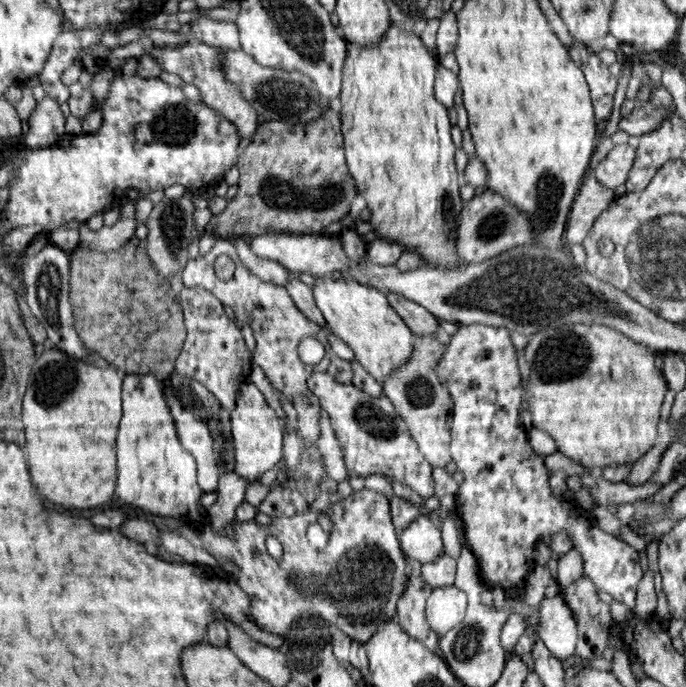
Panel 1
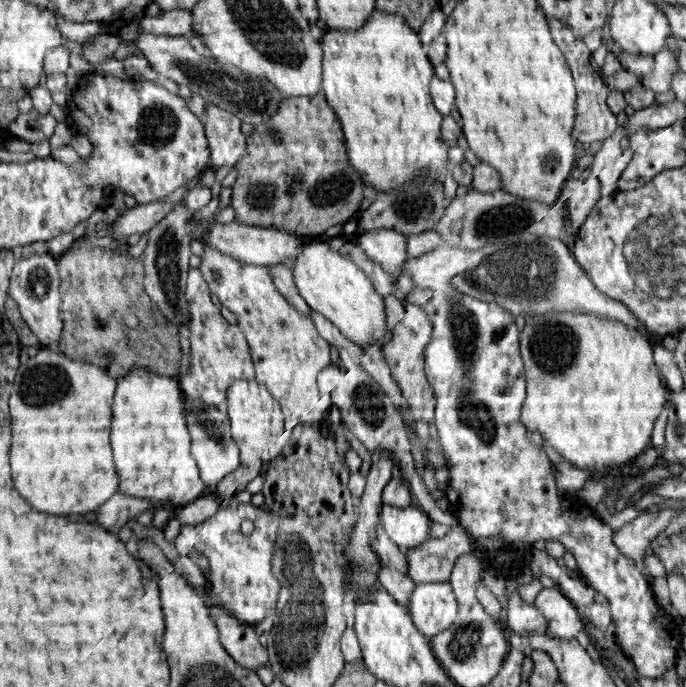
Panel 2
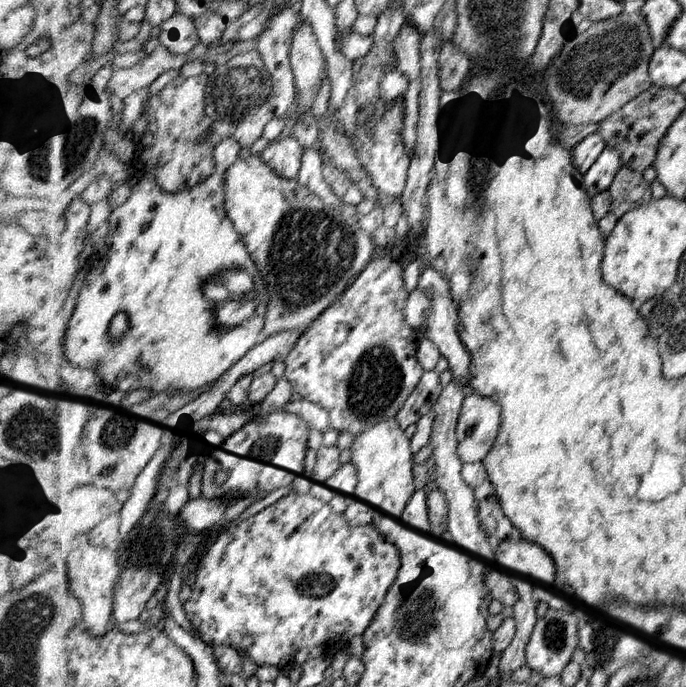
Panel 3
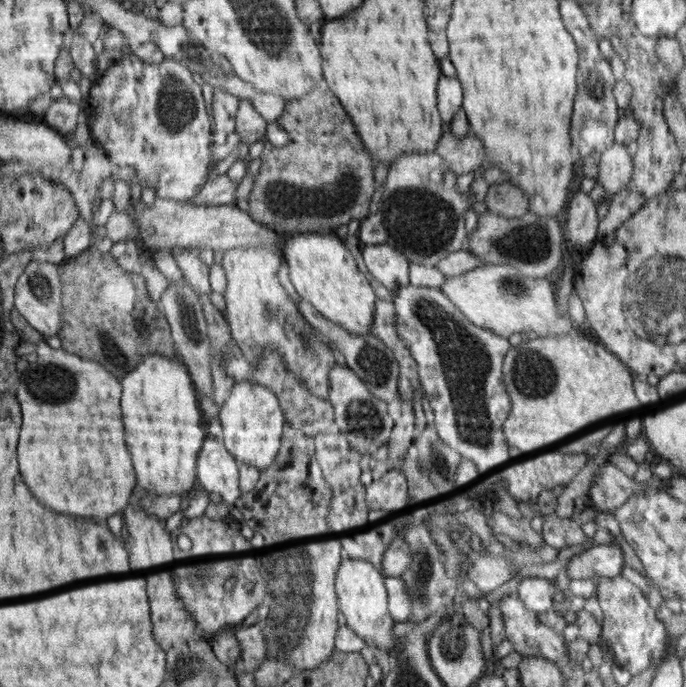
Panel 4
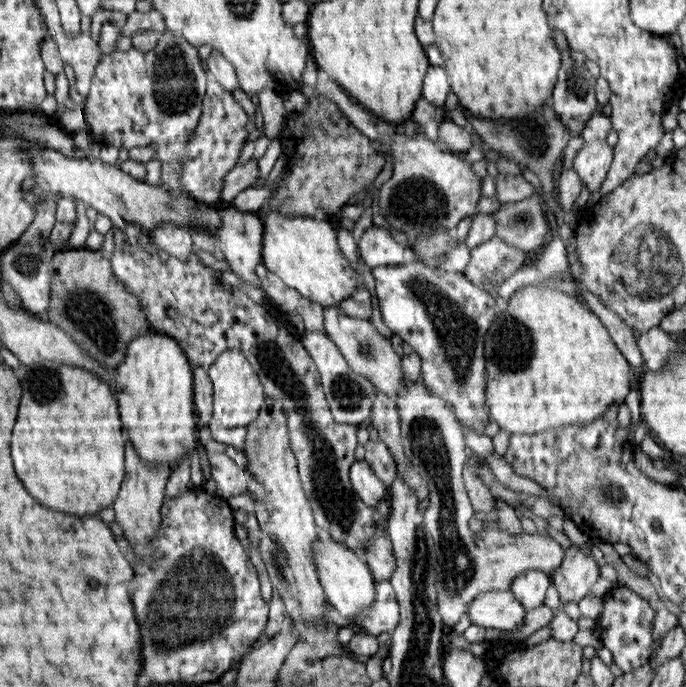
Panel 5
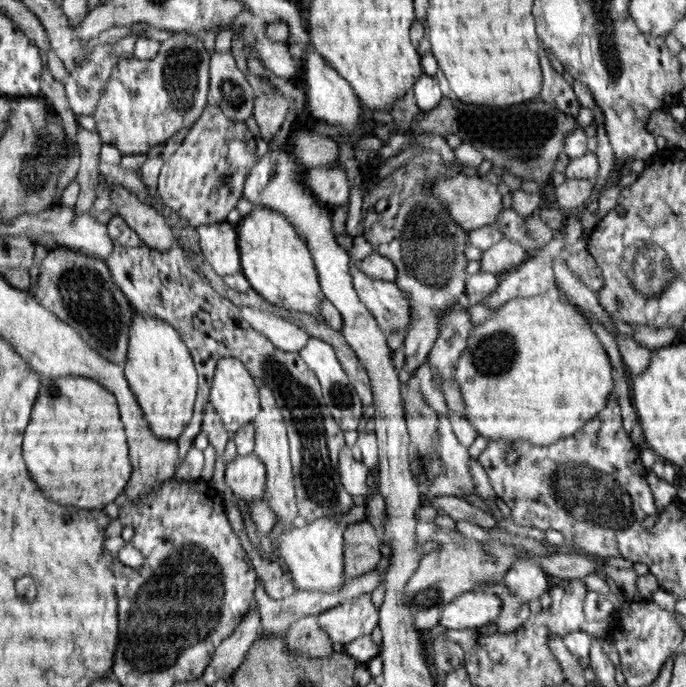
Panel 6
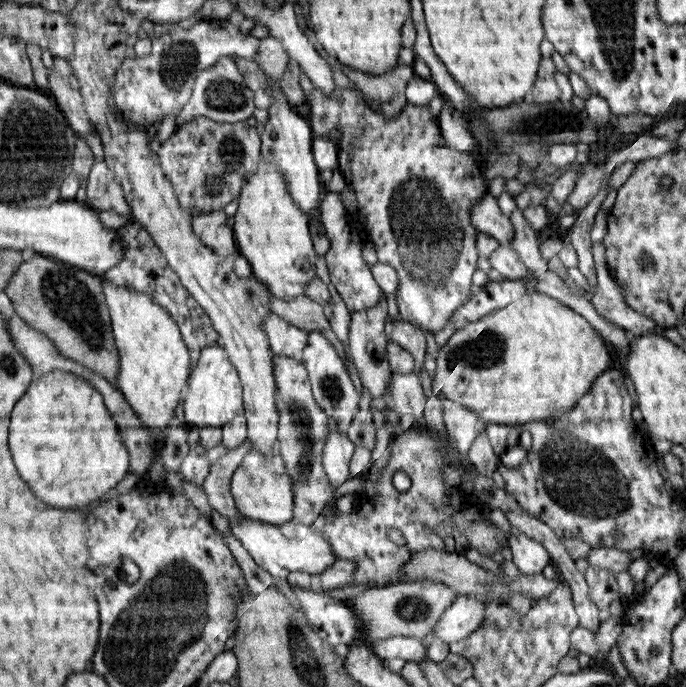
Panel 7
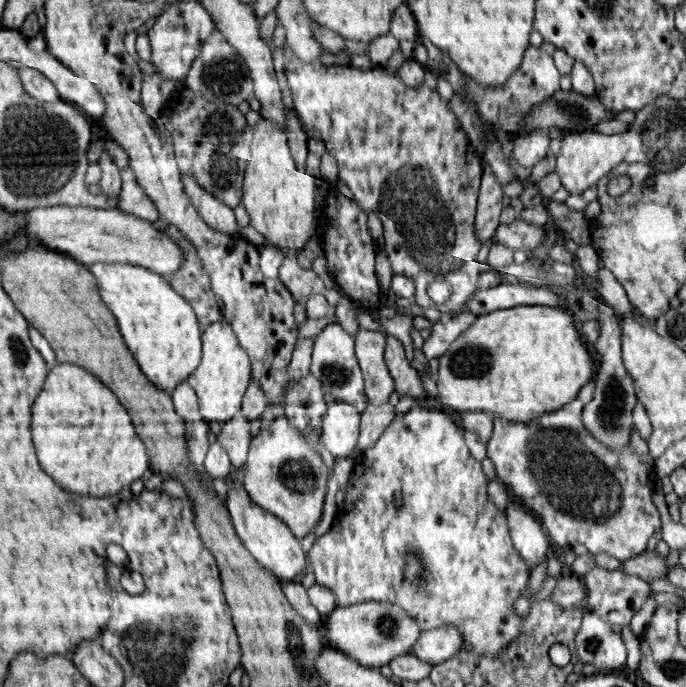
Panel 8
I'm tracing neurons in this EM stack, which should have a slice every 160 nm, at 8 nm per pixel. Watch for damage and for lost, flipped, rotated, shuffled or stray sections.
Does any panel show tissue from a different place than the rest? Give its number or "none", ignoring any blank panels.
3

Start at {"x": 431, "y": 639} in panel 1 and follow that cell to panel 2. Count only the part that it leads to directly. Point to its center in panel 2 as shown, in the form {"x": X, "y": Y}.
{"x": 395, "y": 576}

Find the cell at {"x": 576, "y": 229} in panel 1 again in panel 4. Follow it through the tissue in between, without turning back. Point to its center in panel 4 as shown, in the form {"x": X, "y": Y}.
{"x": 582, "y": 226}

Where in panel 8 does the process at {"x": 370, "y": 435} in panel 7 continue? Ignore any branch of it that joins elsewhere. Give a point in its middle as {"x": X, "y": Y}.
{"x": 370, "y": 353}

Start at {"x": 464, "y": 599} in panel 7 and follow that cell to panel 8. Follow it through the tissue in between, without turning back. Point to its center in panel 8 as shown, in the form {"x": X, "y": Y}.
{"x": 437, "y": 646}

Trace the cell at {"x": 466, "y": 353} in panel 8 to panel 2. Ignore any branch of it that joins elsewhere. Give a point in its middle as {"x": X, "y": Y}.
{"x": 595, "y": 388}

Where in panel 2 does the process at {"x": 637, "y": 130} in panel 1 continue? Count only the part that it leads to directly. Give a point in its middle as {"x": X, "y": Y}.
{"x": 595, "y": 123}

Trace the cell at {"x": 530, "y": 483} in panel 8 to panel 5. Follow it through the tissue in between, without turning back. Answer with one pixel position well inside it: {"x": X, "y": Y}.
{"x": 595, "y": 477}

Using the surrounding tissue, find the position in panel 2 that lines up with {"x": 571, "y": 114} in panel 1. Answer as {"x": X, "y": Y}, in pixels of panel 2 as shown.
{"x": 563, "y": 120}

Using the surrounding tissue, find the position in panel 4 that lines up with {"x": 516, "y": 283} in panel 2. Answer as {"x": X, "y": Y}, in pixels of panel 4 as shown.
{"x": 512, "y": 317}

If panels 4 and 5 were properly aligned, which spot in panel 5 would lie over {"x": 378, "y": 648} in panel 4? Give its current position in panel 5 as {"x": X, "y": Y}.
{"x": 384, "y": 652}

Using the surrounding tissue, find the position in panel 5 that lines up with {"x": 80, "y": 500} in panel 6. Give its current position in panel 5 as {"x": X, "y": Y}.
{"x": 73, "y": 501}

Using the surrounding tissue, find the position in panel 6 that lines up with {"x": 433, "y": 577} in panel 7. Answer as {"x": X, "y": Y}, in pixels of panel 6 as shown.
{"x": 418, "y": 576}

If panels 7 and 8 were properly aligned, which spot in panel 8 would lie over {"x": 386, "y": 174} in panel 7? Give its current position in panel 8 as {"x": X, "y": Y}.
{"x": 381, "y": 172}

